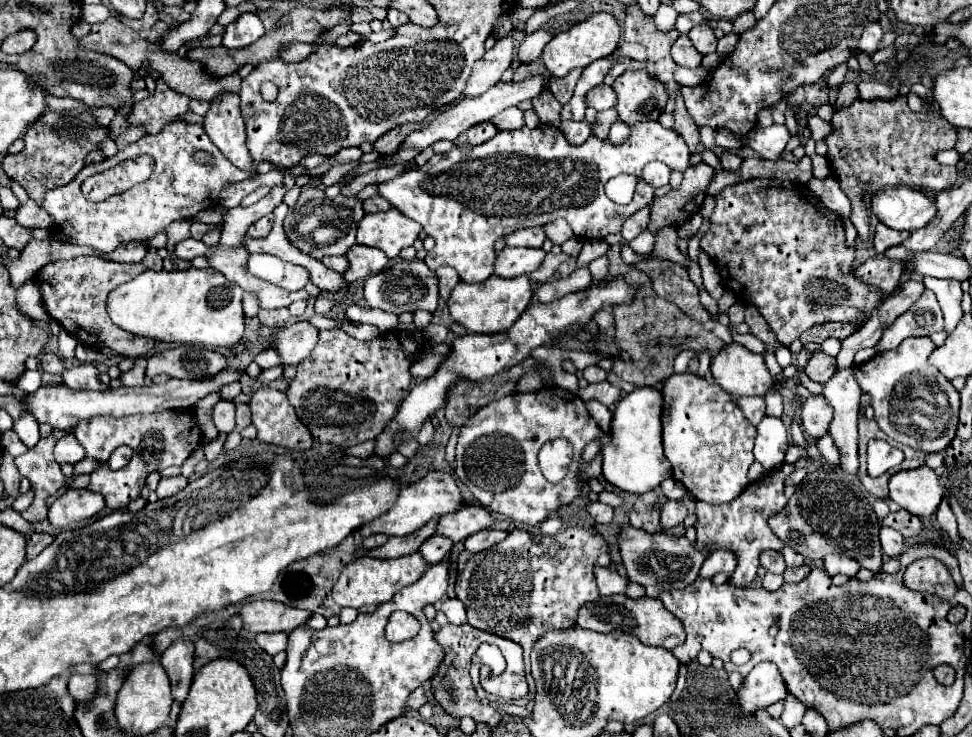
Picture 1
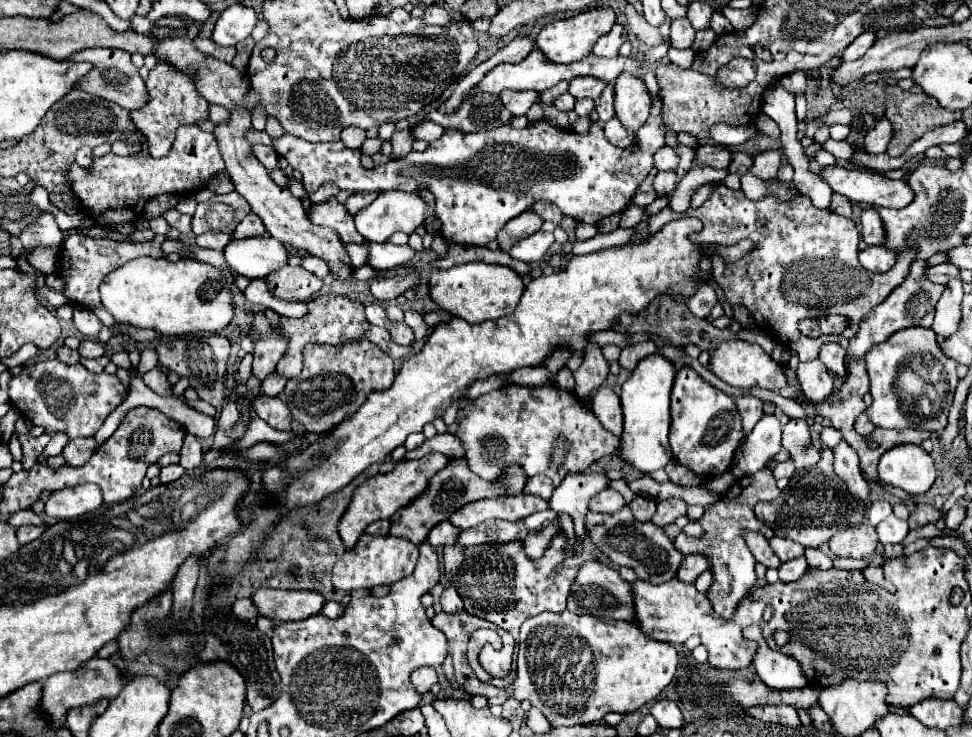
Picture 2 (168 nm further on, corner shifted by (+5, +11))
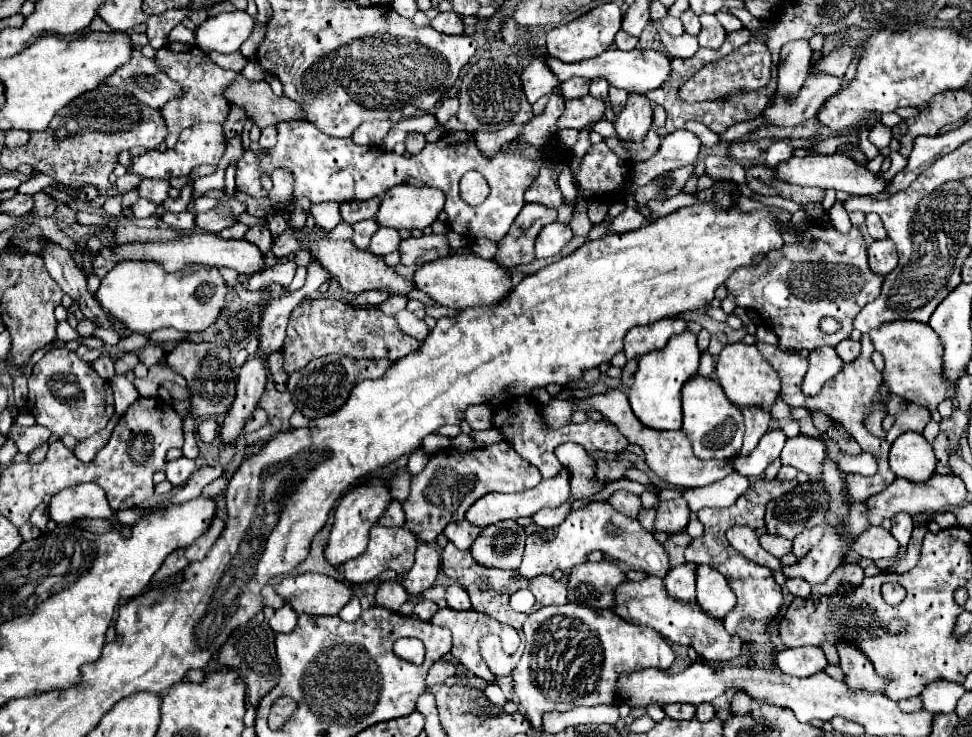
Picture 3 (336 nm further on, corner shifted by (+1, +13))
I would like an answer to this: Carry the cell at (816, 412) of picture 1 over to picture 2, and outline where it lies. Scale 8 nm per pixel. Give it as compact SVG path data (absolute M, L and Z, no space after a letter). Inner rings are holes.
M818 359L814 361L806 361L798 365L798 381L802 385L802 393L804 397L816 405L828 399L828 395L832 393L832 377L828 375L826 367L820 365Z

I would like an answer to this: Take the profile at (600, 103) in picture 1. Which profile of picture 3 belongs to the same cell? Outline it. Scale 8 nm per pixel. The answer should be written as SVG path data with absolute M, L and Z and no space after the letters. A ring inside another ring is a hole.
M574 77L574 79L568 79L568 81L564 83L564 87L560 85L558 91L560 91L560 95L562 95L564 101L570 101L570 99L578 99L578 97L588 95L588 85L590 85L588 79Z

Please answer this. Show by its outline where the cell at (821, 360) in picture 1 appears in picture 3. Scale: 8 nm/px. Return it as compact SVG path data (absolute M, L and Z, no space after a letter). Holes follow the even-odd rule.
M844 339L840 345L836 345L836 351L844 363L850 363L860 355L860 343L852 341L852 339Z

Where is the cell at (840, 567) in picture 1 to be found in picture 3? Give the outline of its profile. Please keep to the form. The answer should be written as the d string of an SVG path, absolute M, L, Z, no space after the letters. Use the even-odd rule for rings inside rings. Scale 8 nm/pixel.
M870 527L862 535L856 537L856 547L854 553L862 557L864 561L876 561L876 559L890 559L898 553L898 543L892 539L892 533L886 531L884 527Z

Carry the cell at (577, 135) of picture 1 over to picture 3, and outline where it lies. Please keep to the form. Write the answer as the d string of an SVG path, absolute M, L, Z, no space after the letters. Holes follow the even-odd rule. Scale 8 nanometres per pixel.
M592 79L590 81L590 93L594 95L594 97L600 97L600 99L608 99L608 83L604 81L604 79Z

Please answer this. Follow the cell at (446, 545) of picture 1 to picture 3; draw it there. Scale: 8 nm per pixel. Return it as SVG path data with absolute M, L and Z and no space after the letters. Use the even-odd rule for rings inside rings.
M466 519L450 523L444 529L444 535L448 537L448 541L452 541L458 549L470 549L480 533L482 533L482 527L476 527L470 521L466 521Z

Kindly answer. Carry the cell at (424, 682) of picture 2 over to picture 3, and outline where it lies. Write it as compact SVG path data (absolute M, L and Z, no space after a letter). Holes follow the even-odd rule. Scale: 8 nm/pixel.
M436 661L428 675L426 675L426 687L432 687L432 685L438 685L438 683L444 683L448 677L456 675L456 667L450 663L450 661Z

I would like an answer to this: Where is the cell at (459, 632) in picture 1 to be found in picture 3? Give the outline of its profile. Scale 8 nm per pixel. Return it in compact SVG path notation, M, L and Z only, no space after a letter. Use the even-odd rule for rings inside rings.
M444 607L444 609L438 609L430 621L434 625L438 625L438 627L446 627L446 629L452 631L452 651L450 651L452 657L456 661L460 661L470 673L474 673L474 675L478 675L478 677L482 677L482 679L486 679L490 683L494 681L494 675L490 673L488 665L484 663L484 659L480 655L478 639L484 637L484 635L498 635L501 638L503 651L509 655L513 654L520 644L518 632L514 627L504 625L504 623L500 623L500 621L488 617L488 615L480 615L480 613L472 611L472 609L470 611L454 611L454 609Z

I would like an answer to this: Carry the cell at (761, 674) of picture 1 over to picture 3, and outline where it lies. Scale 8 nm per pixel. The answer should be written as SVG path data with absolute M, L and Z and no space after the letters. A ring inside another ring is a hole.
M804 645L804 647L780 651L776 665L786 675L808 677L808 675L814 675L816 671L824 671L828 667L828 659L822 647Z

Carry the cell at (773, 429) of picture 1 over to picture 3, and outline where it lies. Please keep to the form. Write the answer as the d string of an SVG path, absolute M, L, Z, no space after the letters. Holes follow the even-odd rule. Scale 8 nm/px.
M774 429L774 431L768 431L758 447L744 459L734 459L734 469L746 477L758 477L764 473L764 469L776 461L780 457L780 451L786 443L786 437L780 429Z

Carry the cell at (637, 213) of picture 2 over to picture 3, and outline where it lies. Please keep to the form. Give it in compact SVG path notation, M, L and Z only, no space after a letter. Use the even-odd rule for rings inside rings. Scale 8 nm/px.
M626 207L620 215L616 215L610 223L610 231L612 233L626 233L626 231L634 231L638 227L642 227L644 217L634 209L634 207Z

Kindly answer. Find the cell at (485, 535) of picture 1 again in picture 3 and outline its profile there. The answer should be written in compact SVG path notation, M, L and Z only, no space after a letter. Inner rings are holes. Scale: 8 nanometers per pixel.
M516 521L494 523L484 529L484 535L476 539L470 553L482 567L518 569L524 553L524 541L526 531Z

